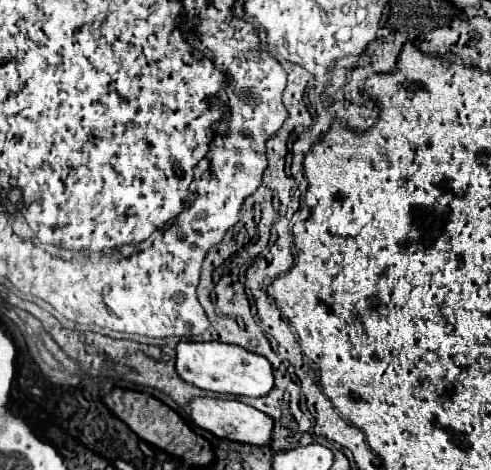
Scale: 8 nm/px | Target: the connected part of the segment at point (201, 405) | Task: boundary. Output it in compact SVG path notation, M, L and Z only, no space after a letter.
M195 397L189 403L189 407L191 407L193 423L215 433L217 437L247 443L247 445L257 445L257 447L265 447L273 439L273 419L245 403L239 403L233 399L225 401L225 399L211 399L211 397Z

